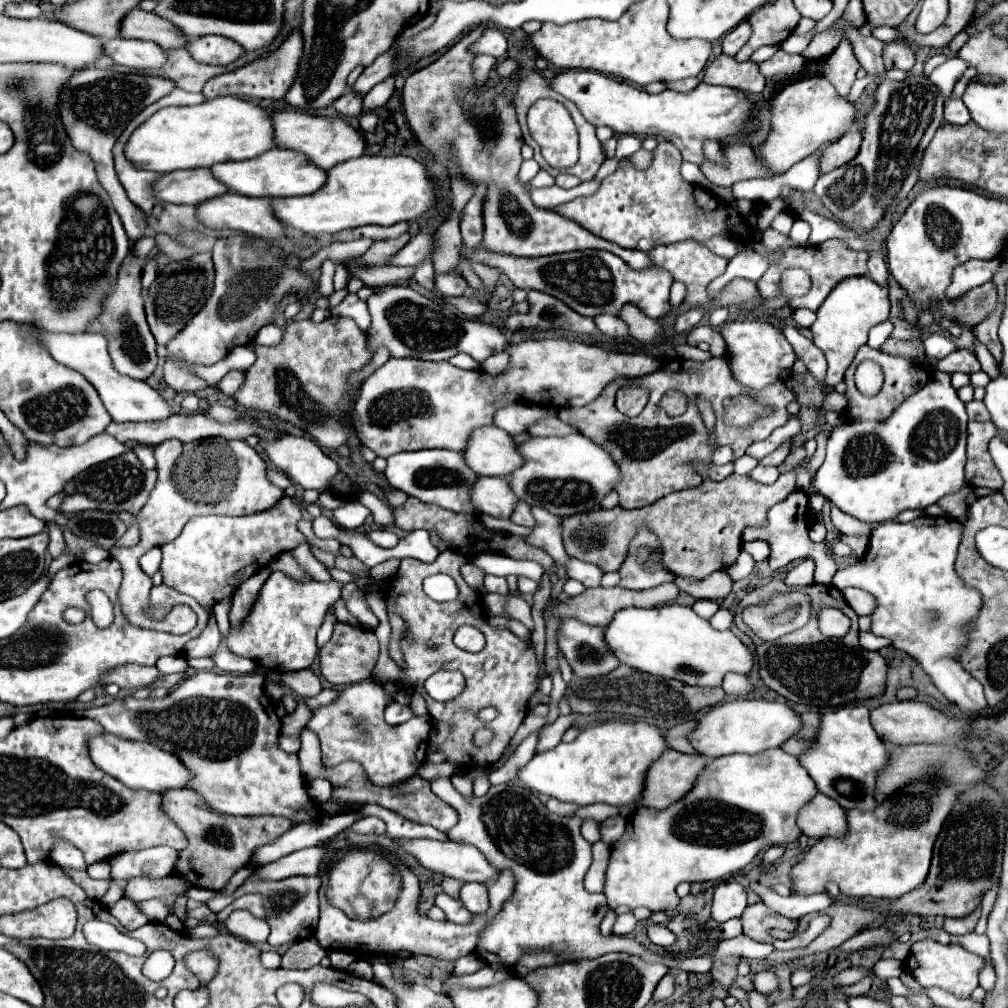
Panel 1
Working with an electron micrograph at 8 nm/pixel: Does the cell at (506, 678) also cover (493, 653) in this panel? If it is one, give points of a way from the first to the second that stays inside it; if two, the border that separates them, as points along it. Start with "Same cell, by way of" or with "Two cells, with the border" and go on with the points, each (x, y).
Same cell, by way of (512, 678), (505, 665), (501, 656)

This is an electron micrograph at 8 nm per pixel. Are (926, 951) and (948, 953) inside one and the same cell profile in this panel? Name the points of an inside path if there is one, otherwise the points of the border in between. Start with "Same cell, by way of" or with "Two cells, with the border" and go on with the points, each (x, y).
Same cell, by way of (936, 957)

